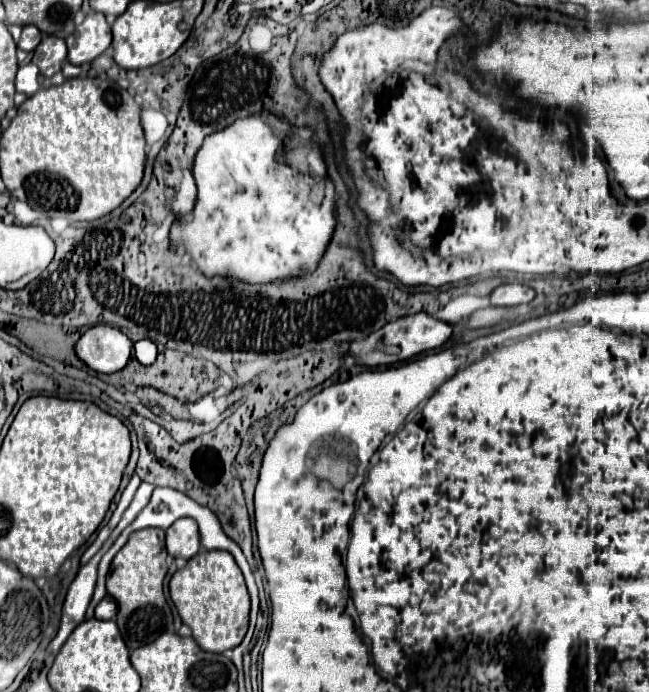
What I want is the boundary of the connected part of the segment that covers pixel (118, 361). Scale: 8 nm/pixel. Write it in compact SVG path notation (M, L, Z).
M99 325L83 333L75 351L87 367L99 373L115 373L129 361L129 339L115 327Z

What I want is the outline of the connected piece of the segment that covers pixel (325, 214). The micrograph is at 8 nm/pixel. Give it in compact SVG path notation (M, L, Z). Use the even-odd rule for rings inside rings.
M269 111L249 115L249 119L237 119L231 127L207 135L191 169L197 185L193 219L187 221L185 217L175 215L169 235L171 247L181 247L191 257L193 267L197 267L207 279L219 275L223 279L241 279L249 285L265 285L275 281L293 281L293 277L297 279L315 271L321 255L325 255L327 243L331 243L337 231L339 191L327 177L323 147L311 139L313 135L311 127L297 127L287 119L269 115ZM315 189L325 191L319 207L313 201Z

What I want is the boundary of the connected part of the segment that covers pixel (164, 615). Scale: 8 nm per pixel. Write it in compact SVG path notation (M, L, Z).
M141 529L131 533L129 541L115 555L109 579L107 593L117 601L117 627L129 651L135 651L141 645L155 641L165 629L173 631L171 609L163 595L163 579L167 575L167 551L165 551L165 533L161 529Z

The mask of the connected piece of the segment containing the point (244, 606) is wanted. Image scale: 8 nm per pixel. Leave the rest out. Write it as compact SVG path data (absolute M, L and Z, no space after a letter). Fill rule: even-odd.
M201 551L191 557L183 569L173 573L169 595L201 649L223 653L243 641L249 625L249 593L241 569L227 551Z

